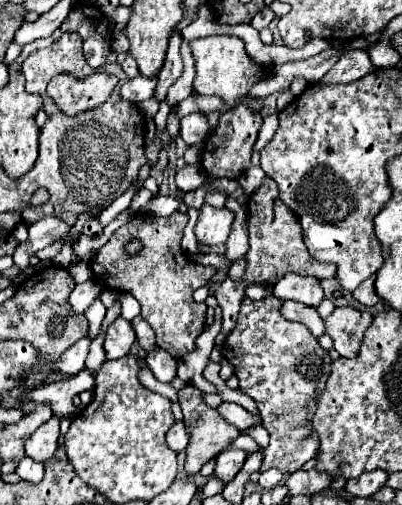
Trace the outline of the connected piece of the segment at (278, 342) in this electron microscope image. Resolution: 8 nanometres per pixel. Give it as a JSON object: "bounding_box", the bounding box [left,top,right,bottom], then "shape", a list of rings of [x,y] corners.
{"bounding_box":[221,296,331,474],"shape":[[[275,296],[263,300],[243,298],[237,324],[229,332],[221,348],[221,354],[233,366],[235,376],[239,378],[239,390],[255,400],[259,408],[259,416],[263,418],[263,426],[271,436],[269,446],[263,450],[261,470],[277,468],[283,474],[291,474],[293,470],[299,470],[307,460],[311,460],[319,450],[319,438],[311,426],[311,418],[317,412],[317,400],[325,390],[325,382],[331,372],[331,358],[327,350],[319,346],[317,338],[309,332],[307,326],[285,320],[279,308],[281,308],[281,300]]]}

